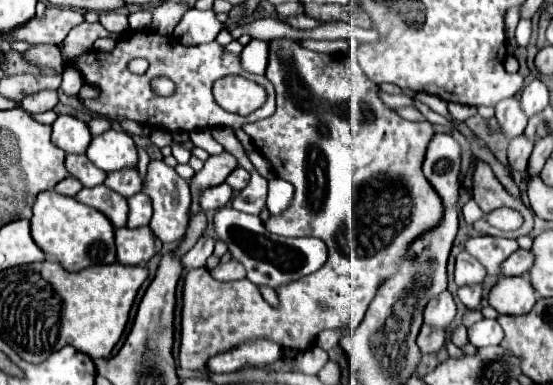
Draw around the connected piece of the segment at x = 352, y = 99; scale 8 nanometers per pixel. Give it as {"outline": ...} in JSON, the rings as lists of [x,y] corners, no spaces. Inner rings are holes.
{"outline":[[[288,38],[270,40],[266,78],[270,78],[276,88],[276,112],[266,120],[246,124],[242,130],[252,138],[254,148],[270,160],[272,172],[278,178],[292,182],[296,194],[292,206],[284,214],[270,216],[266,228],[280,236],[320,238],[328,246],[328,260],[318,272],[282,286],[278,290],[278,308],[272,308],[258,288],[246,286],[246,280],[220,282],[214,280],[206,268],[190,270],[182,286],[178,352],[178,364],[182,368],[206,368],[208,358],[254,338],[270,338],[282,342],[284,348],[306,350],[322,330],[342,326],[358,328],[378,284],[394,272],[394,264],[404,256],[406,246],[442,220],[442,202],[422,174],[422,158],[430,138],[434,138],[434,124],[400,118],[378,98],[378,86],[360,70],[356,70],[354,90],[348,68],[348,58],[340,60],[330,54],[306,50]]]}

